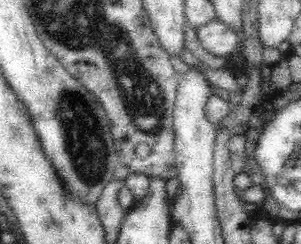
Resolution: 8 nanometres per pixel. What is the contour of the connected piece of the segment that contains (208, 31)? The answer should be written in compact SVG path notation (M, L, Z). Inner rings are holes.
M216 18L197 29L198 40L204 50L214 57L229 56L238 49L240 35L228 24L221 23Z

